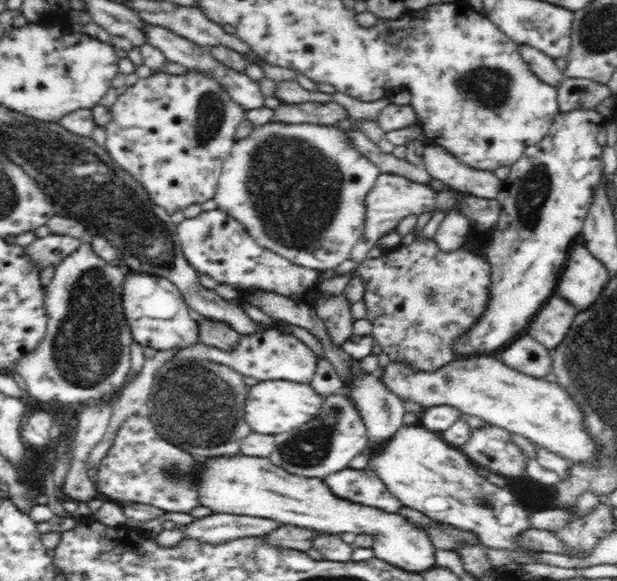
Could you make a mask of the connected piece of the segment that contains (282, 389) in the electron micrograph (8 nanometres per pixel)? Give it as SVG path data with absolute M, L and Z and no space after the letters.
M284 379L257 382L257 385L248 389L244 403L244 418L252 432L271 436L280 435L297 430L304 423L317 417L323 402L324 396L304 383Z

